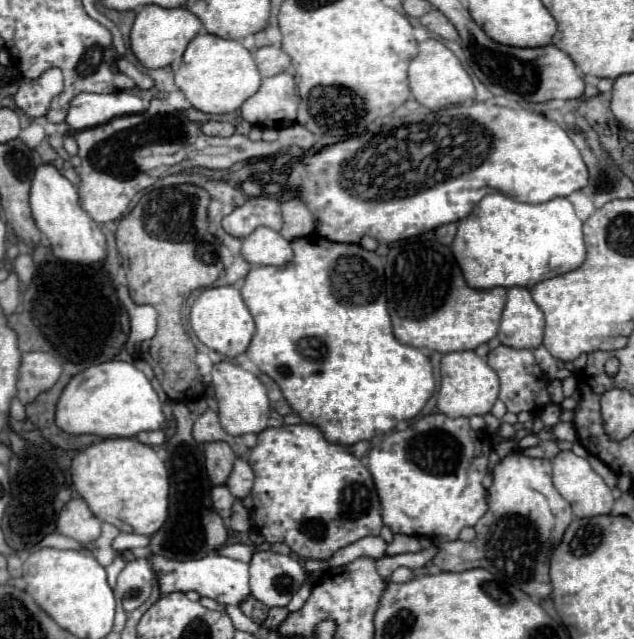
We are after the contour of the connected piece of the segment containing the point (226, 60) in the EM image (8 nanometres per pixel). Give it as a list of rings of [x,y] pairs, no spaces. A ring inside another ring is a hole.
[[[197,34],[187,46],[181,66],[175,70],[175,84],[195,110],[205,114],[231,114],[259,90],[261,74],[253,62],[253,54],[239,40]]]

